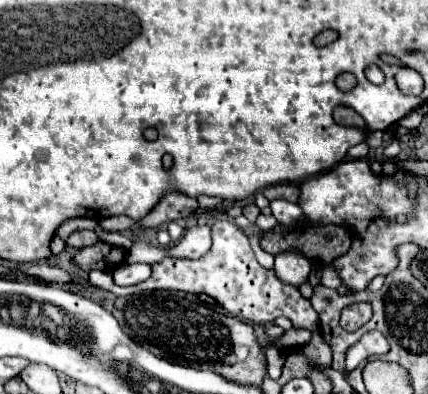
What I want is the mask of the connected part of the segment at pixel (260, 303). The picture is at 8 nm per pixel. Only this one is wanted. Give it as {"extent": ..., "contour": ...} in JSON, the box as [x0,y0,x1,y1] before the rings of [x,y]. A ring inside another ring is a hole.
{"extent":[89,220,319,330],"contour":[[[233,220],[213,222],[213,246],[199,260],[163,260],[161,264],[153,266],[153,274],[149,280],[137,286],[127,286],[127,288],[117,286],[109,272],[91,270],[89,284],[101,290],[113,292],[115,296],[127,296],[127,294],[145,292],[145,290],[181,290],[181,292],[193,292],[193,294],[207,294],[215,298],[233,316],[251,320],[255,324],[273,322],[275,318],[285,316],[293,322],[295,328],[317,330],[319,326],[317,312],[313,310],[311,302],[305,300],[297,288],[279,282],[273,270],[263,268],[255,260],[255,254],[251,250],[247,236],[243,234],[241,228],[235,226]]]}

